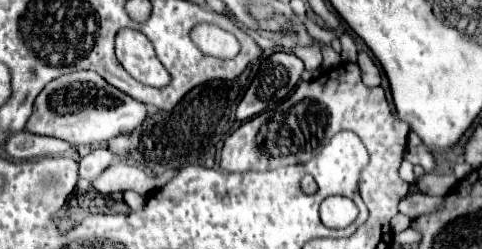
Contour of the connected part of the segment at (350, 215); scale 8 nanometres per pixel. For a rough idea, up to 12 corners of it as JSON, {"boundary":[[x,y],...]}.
{"boundary":[[327,197],[321,221],[333,229],[355,221],[355,203],[347,197]]}

